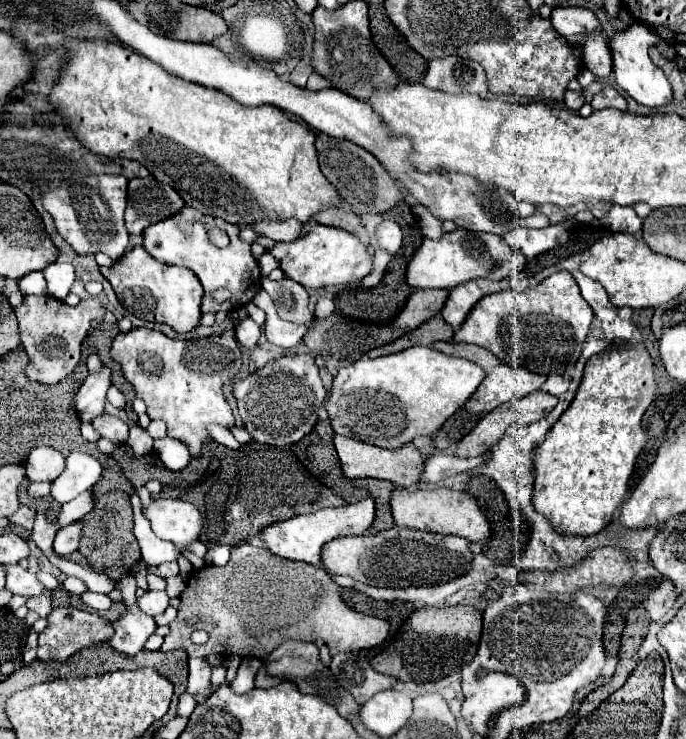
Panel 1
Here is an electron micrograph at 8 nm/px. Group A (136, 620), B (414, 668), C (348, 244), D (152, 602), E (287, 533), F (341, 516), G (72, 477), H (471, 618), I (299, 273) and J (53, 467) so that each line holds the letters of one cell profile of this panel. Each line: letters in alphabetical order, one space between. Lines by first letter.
A
B H
C I
D
E F
G
J

